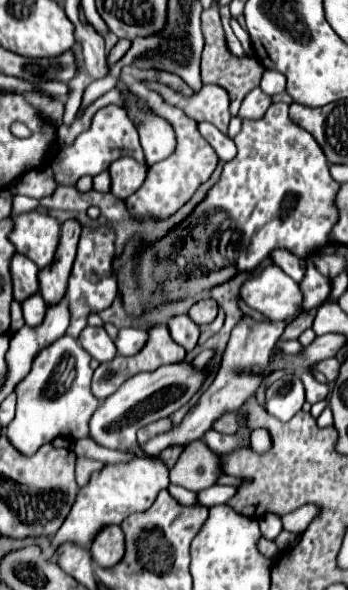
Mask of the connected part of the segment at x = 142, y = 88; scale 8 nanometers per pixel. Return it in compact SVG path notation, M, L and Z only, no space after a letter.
M131 81L129 87L133 87L133 91L137 91L137 95L141 95L141 99L145 99L145 103L149 103L149 107L153 107L153 111L157 111L159 115L165 115L165 119L169 119L169 123L173 123L173 127L177 127L179 151L175 151L167 159L151 165L142 186L126 199L127 207L133 217L142 218L144 215L148 215L153 219L165 219L171 216L171 213L175 213L185 201L189 201L189 197L195 193L195 189L209 179L209 175L213 173L213 169L217 165L217 153L201 137L201 133L197 129L197 121L189 119L179 107L165 103L165 99L161 95L157 95L157 91L149 89L143 83Z

